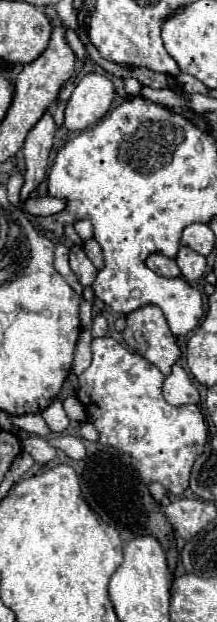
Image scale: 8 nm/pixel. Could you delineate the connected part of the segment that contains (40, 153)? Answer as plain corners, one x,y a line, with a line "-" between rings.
46,112
40,122
28,132
26,142
24,142
24,160
26,160
26,172
24,172
24,186
22,186
22,204
26,204
26,200
30,198
30,194
34,190
38,190
40,182
46,176
46,164
48,164
48,156
52,150
52,138
54,138
56,126
54,120
50,116
50,112

